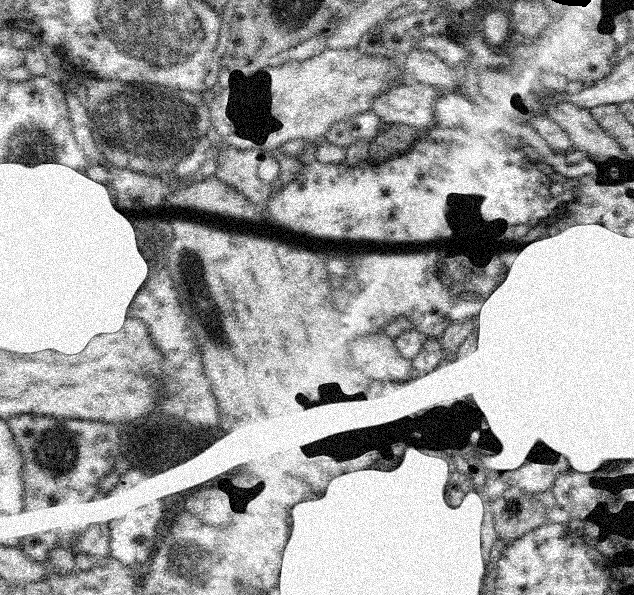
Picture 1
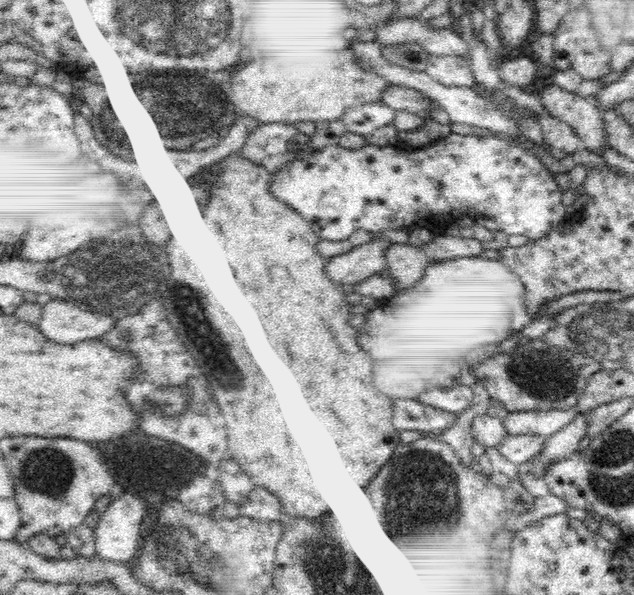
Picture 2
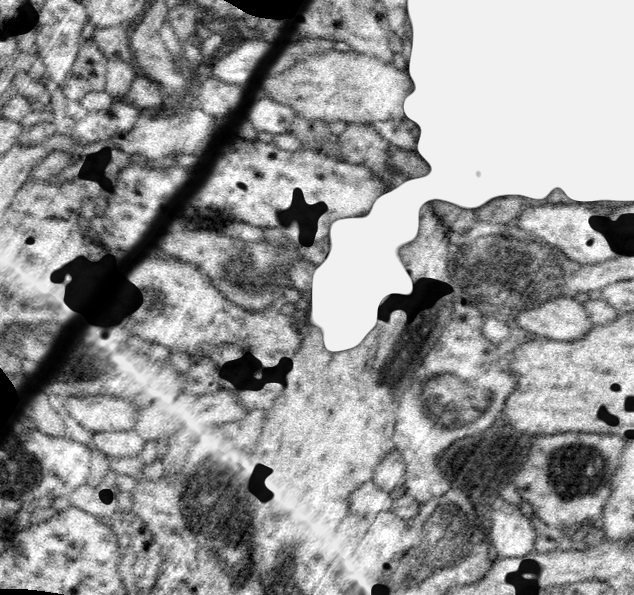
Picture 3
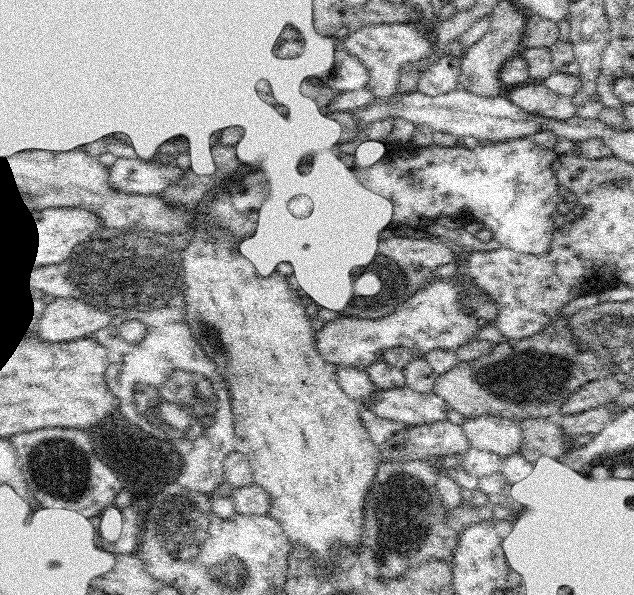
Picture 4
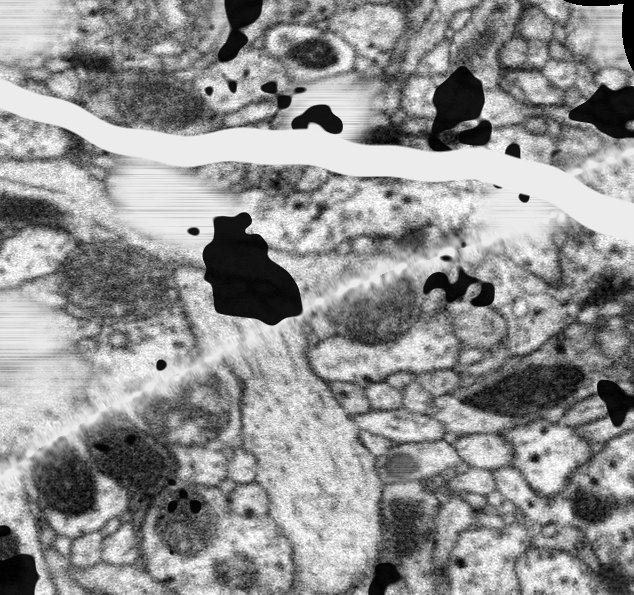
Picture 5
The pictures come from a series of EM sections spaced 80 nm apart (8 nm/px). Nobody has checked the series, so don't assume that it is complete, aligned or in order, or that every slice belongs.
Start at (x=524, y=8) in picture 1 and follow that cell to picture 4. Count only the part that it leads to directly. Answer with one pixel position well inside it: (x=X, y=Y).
(x=541, y=33)

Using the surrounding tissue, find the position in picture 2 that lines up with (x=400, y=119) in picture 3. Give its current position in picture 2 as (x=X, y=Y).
(x=241, y=114)

